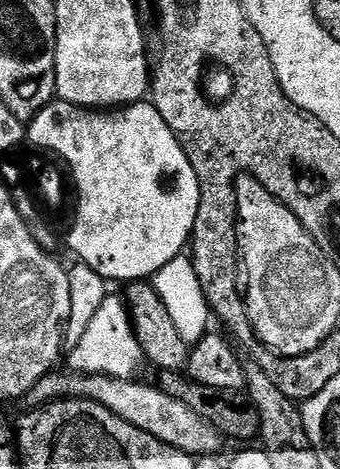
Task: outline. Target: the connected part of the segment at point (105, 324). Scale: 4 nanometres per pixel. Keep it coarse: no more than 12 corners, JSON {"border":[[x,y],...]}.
{"border":[[120,296],[66,358],[78,376],[130,380],[144,357]]}

